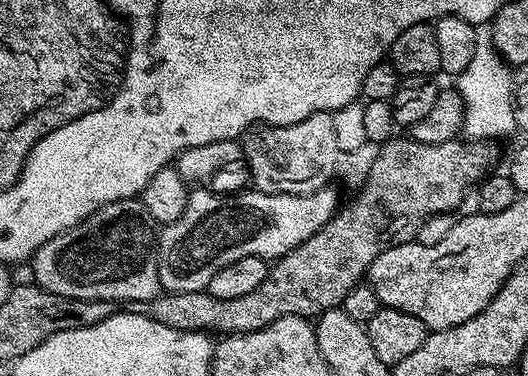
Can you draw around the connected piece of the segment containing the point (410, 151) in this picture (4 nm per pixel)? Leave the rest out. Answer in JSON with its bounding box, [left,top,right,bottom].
[131,134,492,334]

